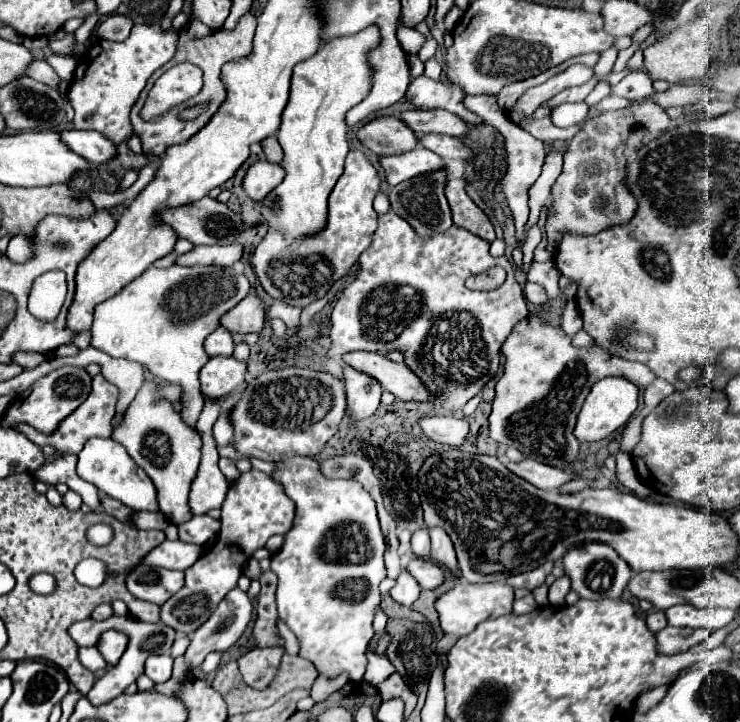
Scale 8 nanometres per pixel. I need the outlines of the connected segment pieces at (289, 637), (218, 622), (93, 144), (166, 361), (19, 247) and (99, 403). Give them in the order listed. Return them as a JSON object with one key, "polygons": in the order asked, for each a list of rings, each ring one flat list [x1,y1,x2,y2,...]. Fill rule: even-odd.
{"polygons":[[[279,620,277,622,277,626,279,626,279,632,281,632,281,636,283,636,283,640,285,640,285,650,289,652,289,654,297,654,299,652,299,644,297,644,297,638,295,638,295,634]],[[239,588,231,590,231,592,223,598,223,602,215,608,215,612,211,614,211,618,209,618,205,624,201,624,201,626,189,636,191,642,189,642,189,646,187,646,187,650,185,650,185,666,187,666,189,670,195,670,195,668,201,666,201,662,205,660,205,656,207,656,209,652,225,652,227,648,231,648,231,646,241,638,241,634,245,632,245,628,247,628,247,624,249,624,249,620,251,620,251,610,253,610,253,606,251,606,249,596,247,596,243,590,239,590]],[[67,130,61,134,63,142,71,146,79,156,87,158,93,164,105,164,117,154,117,146,107,140,99,132,81,132,81,130]],[[175,264,171,268,159,270,151,266,131,284,127,284,119,294,95,307,90,345,113,358,125,358,143,364,159,380,179,384,183,388,183,406,185,406,181,416,187,422,187,426,195,428,205,402,199,390,199,370,209,360,203,342,211,332,215,332,221,326,219,318,227,314,247,294,249,294,249,280,243,274,237,274,233,268,225,266,183,268]],[[11,238,5,254,7,254,7,258,11,262,27,262,27,260,31,260,35,256,31,244,25,238]],[[101,374,93,376,93,390,89,394,89,398,71,414,67,416,55,430,55,434,41,434,35,432,31,426,17,426,19,432,23,432,31,442,35,442,37,446,53,446,55,450,63,452,63,454,79,454,79,450,83,448,83,444,93,438,93,436,101,436,101,438,109,438,111,436,111,426,113,426,113,416,115,416,115,406,117,406,117,398,119,398,119,388,113,386,111,382,107,382]]]}

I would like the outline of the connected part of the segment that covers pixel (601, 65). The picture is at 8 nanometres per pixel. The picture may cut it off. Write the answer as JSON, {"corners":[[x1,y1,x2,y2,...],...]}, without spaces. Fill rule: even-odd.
{"corners":[[611,46,609,50,605,50,605,52,601,52,601,54,599,54,599,62,593,66,594,73,597,74,597,76,605,76,607,72,611,72,617,56,618,51,615,50,614,46]]}

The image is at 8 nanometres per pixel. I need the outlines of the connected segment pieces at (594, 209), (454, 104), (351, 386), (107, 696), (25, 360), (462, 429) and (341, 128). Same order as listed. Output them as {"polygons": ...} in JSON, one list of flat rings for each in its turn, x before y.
{"polygons":[[[641,102,617,112,605,112,589,120,571,140,563,172,551,188,553,214,547,216,547,250,555,252,565,234,591,236,613,226,627,224,637,212,637,198,627,188,625,152,639,146,647,132,665,132,669,116,653,102]],[[419,76,411,80,405,98,419,110,435,110,443,108,459,118,463,118,469,124,483,124,483,118,473,114,463,106,463,88,453,84,453,82,443,82,443,80,431,80,427,76]],[[341,364,341,366,343,366,343,380,345,380,345,392,347,392,347,406,351,410,351,416,353,420,363,420,377,410,383,388,375,378,347,364]],[[127,616,127,618,123,620,123,632,127,632,127,636,129,636,129,646,127,646,125,654,123,654,121,660,119,660,115,666,111,666,111,668,105,672,105,676,99,678,99,680,93,684,93,688,85,694,93,706,101,706,101,704,111,702,113,698,117,698,119,694,123,694,123,690,125,690,129,684,137,682,137,678,139,678,139,676,143,674,143,670,145,670,145,660,147,660,151,654,167,654,167,652,171,650,173,642,175,642,175,634,177,634,173,628,165,626,163,622,149,624,149,622,137,620,137,618,133,618,133,616]],[[17,352,15,354,15,362,19,364,19,366,37,366,37,364,41,364,46,360,46,356,40,353,33,352]],[[425,414,419,420,419,426,431,440,449,446,461,446,469,432,469,422,465,418,445,414]],[[373,26,353,36,333,38,315,56,293,68,291,94,277,132,277,140,285,152,281,160,285,178,261,206,261,214,271,228,291,236,313,234,323,228,323,220,327,220,327,198,343,174,349,152,345,114,371,90,371,68,367,66,365,54,375,46,379,46,379,30]]]}

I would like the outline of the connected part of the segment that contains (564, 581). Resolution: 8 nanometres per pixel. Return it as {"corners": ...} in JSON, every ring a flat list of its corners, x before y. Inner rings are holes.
{"corners":[[567,576,555,580,551,586,549,586,549,604,555,604,555,606,561,606,565,604,565,596,571,588,571,582]]}

